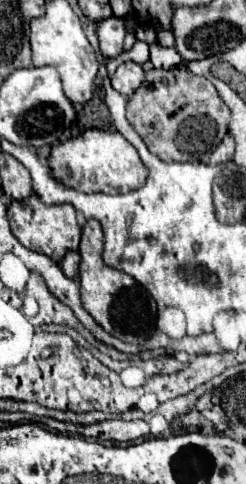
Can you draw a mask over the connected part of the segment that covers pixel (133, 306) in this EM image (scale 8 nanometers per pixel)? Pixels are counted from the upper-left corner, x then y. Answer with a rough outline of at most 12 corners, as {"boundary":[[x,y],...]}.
{"boundary":[[104,234],[80,240],[80,294],[112,336],[142,344],[156,304],[132,276],[102,260]]}

